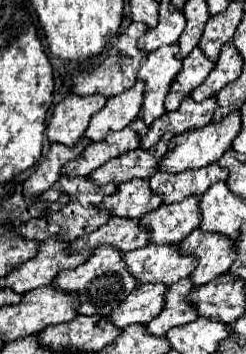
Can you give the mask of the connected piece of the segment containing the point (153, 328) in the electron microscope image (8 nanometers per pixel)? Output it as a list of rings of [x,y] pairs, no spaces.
[[[184,278],[184,282],[178,282],[176,286],[170,286],[166,292],[166,302],[162,312],[146,324],[146,332],[152,336],[164,336],[170,328],[174,326],[182,326],[188,324],[192,320],[196,320],[196,310],[192,310],[192,306],[188,306],[186,296],[194,290],[194,286],[188,286],[188,278]]]

